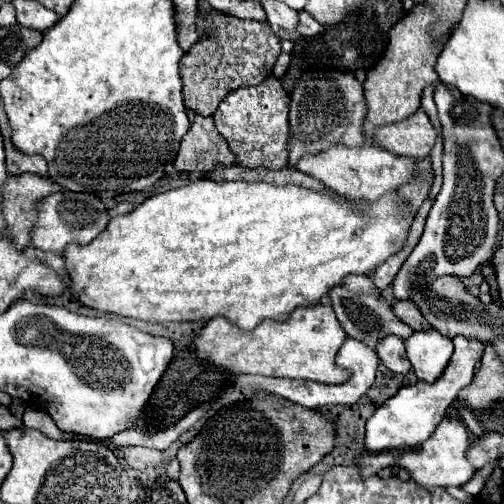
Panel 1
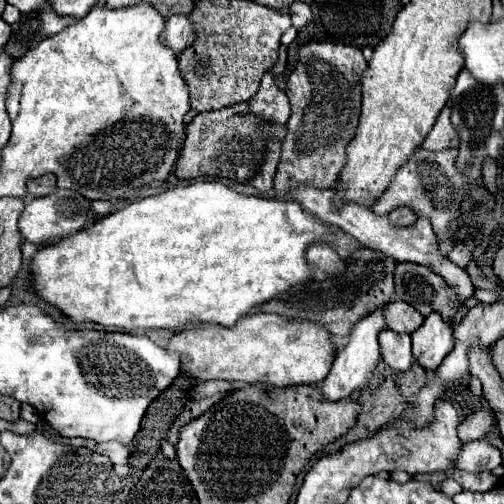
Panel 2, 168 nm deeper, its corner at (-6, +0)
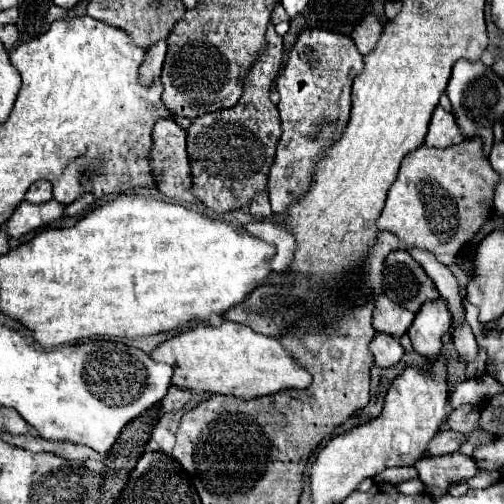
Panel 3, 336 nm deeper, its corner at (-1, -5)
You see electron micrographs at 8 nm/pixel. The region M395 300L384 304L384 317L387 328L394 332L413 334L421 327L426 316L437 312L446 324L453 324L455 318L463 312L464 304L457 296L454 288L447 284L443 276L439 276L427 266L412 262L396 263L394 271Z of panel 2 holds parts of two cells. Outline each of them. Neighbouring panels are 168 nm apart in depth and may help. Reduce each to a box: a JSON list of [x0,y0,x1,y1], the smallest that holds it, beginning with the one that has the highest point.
[[394,262,464,324],[383,298,425,334]]

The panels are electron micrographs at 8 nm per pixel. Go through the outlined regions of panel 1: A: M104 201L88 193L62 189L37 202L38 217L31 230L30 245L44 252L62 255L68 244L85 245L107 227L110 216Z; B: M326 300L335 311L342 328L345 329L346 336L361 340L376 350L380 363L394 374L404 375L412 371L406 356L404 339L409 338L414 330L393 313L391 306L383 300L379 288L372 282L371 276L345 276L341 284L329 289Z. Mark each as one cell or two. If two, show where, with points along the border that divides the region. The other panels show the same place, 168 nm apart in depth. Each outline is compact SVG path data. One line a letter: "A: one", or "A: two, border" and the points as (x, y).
A: one
B: two, border (403, 339), (399, 335), (385, 335), (374, 346), (374, 349)

